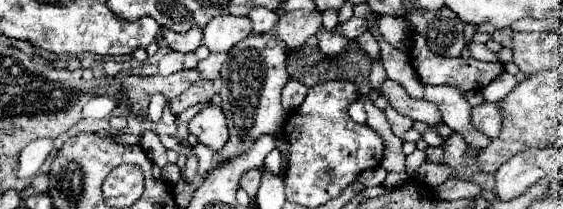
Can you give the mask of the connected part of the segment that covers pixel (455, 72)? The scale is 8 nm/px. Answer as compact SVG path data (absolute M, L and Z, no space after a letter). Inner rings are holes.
M420 34L414 36L414 48L412 48L412 58L410 58L416 74L420 76L422 84L450 84L458 86L460 90L482 90L486 88L492 80L496 80L504 72L502 62L480 62L474 58L444 58L436 56L426 48L426 42Z

